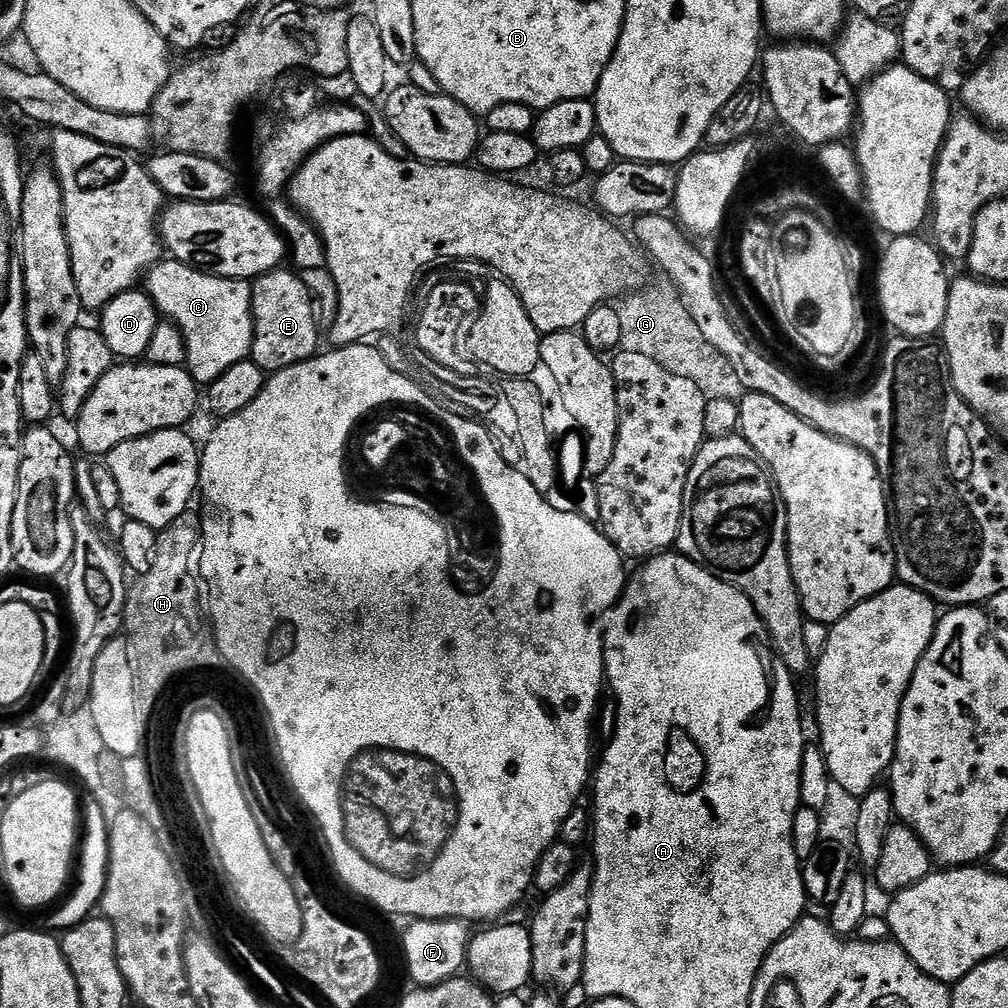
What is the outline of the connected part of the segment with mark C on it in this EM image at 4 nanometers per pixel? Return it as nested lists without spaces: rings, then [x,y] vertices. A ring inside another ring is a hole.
[[[164,258],[157,262],[147,273],[146,292],[156,306],[161,317],[167,318],[182,330],[186,338],[188,351],[187,369],[197,385],[213,384],[219,376],[226,374],[230,366],[249,359],[252,351],[252,284],[246,280],[231,280],[221,276],[211,276],[208,272],[201,272],[192,268],[181,260]]]

